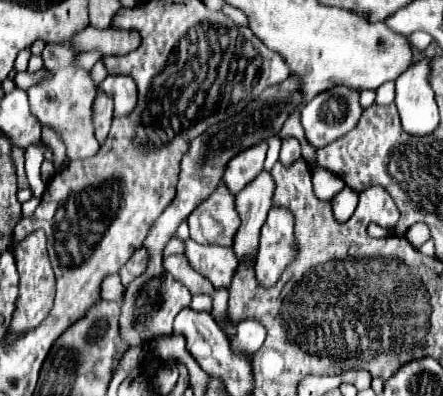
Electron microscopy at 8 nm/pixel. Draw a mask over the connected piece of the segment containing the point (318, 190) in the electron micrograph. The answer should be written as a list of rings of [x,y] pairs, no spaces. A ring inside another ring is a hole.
[[[316,168],[312,173],[312,182],[314,194],[320,200],[332,200],[332,196],[336,196],[346,184],[342,184],[342,180],[338,180],[338,176],[334,176],[332,172],[326,172],[323,168]]]

